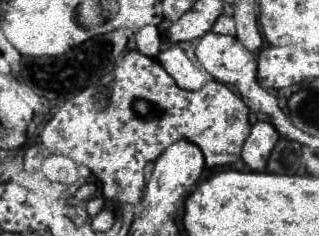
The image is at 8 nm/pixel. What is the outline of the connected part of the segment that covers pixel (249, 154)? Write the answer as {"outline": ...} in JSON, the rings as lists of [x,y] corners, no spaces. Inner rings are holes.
{"outline":[[[257,122],[251,128],[249,138],[243,144],[241,158],[245,162],[245,168],[249,172],[263,172],[267,168],[269,154],[271,154],[277,140],[279,140],[279,136],[277,136],[277,132],[273,130],[271,124]]]}

